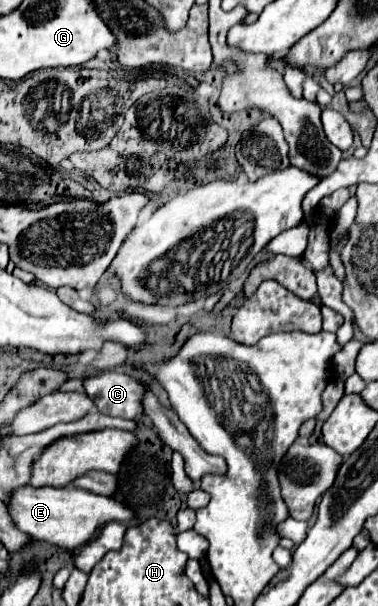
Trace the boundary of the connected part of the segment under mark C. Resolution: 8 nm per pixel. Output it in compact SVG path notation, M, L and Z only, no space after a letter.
M107 370L85 380L85 392L95 402L97 410L107 416L137 420L143 416L143 398L147 384L125 372Z

